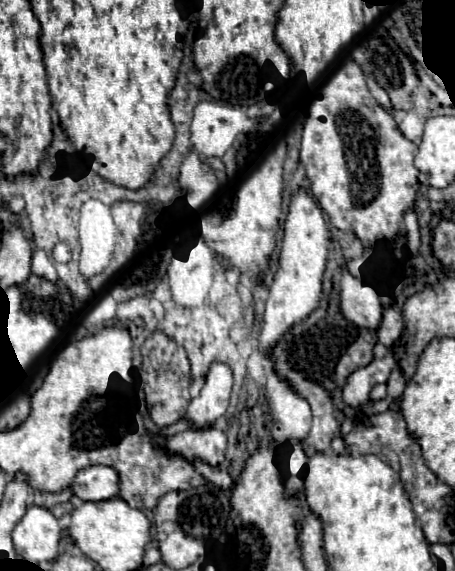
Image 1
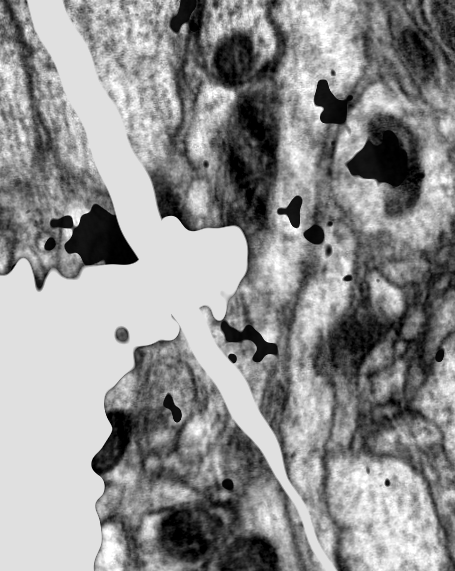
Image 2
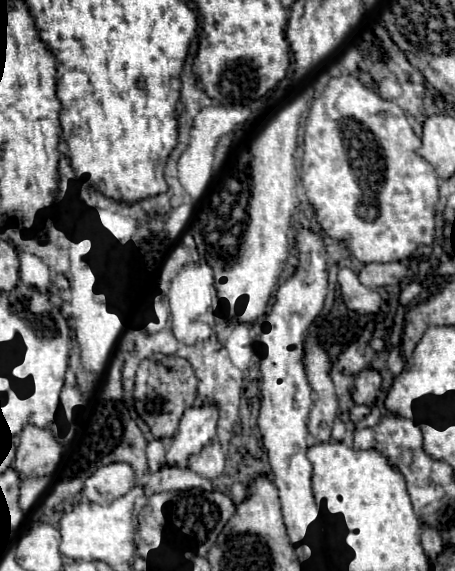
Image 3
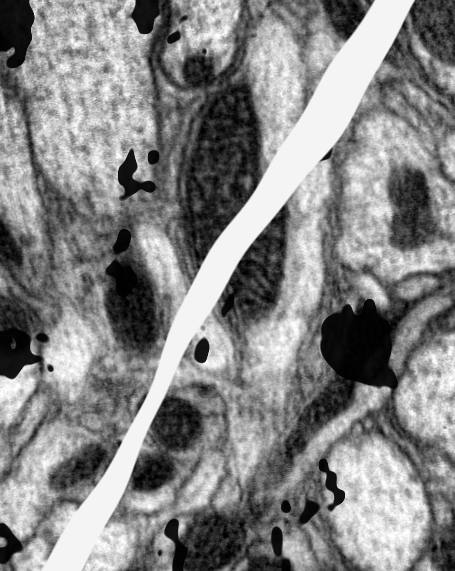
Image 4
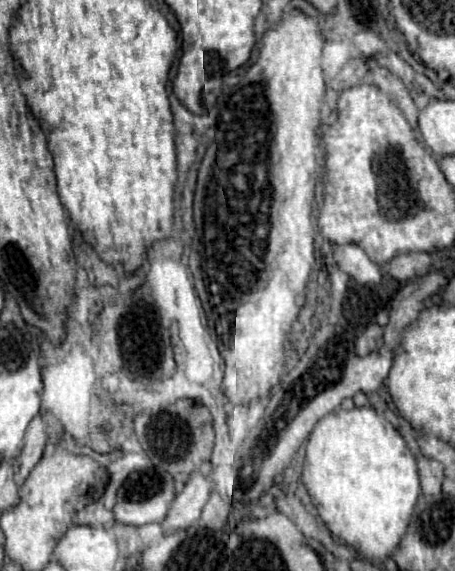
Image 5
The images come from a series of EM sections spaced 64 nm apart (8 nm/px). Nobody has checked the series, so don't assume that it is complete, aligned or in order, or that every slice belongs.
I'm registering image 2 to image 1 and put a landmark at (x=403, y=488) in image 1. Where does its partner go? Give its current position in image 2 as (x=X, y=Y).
(x=427, y=491)

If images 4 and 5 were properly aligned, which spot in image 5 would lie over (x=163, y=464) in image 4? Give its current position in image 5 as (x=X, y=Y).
(x=155, y=477)

